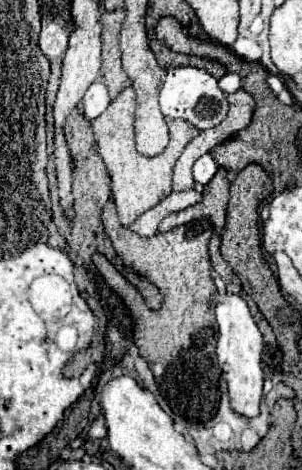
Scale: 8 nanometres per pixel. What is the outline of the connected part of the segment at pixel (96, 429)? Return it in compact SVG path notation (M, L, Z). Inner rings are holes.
M96 416L96 420L90 424L88 438L94 438L94 440L106 438L106 424L104 424L104 418L102 416Z

